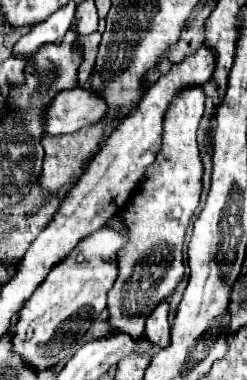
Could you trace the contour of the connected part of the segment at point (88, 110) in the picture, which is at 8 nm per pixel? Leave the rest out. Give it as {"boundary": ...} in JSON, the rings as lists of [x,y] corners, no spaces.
{"boundary":[[[85,88],[63,90],[57,94],[53,104],[47,110],[45,132],[51,136],[73,134],[81,128],[87,128],[103,120],[109,112],[107,102],[97,92]]]}

